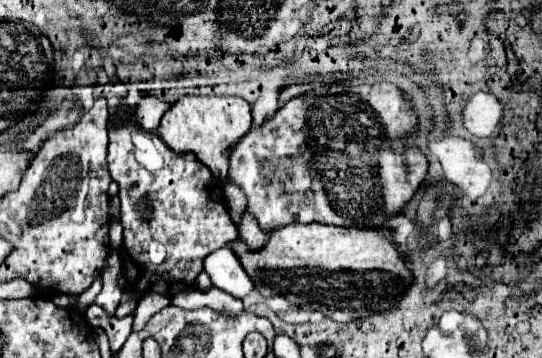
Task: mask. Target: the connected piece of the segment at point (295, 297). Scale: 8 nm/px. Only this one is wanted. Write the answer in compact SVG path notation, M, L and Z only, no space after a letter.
M297 223L273 229L265 245L257 251L249 249L241 239L227 243L227 247L235 251L243 269L255 283L255 289L265 299L281 295L287 297L291 303L303 305L313 311L321 311L323 315L335 319L337 323L351 323L369 317L373 313L381 313L391 305L397 305L413 283L413 275L409 275L407 271L407 259L393 243L389 229L361 231L361 229L345 229L321 223L309 223L309 225Z

